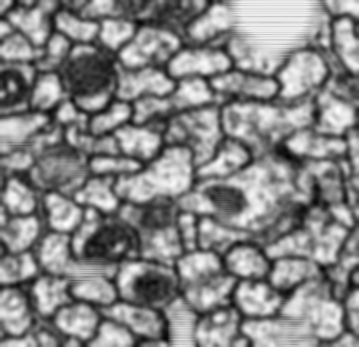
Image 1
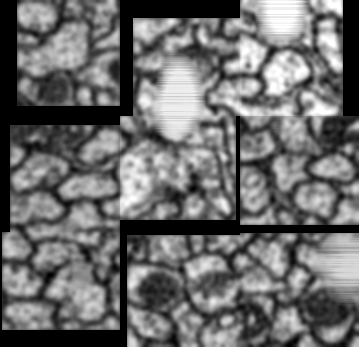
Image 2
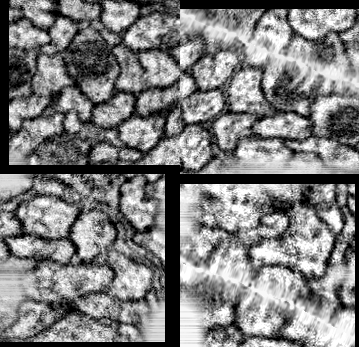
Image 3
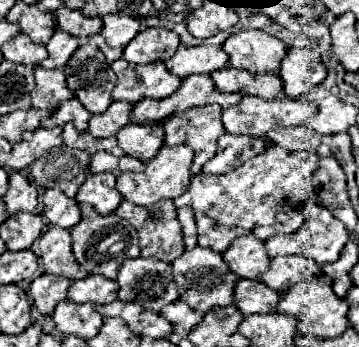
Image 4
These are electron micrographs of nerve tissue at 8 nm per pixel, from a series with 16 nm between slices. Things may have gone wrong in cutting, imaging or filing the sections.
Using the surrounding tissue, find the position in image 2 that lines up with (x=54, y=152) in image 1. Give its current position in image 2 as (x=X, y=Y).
(x=186, y=54)

